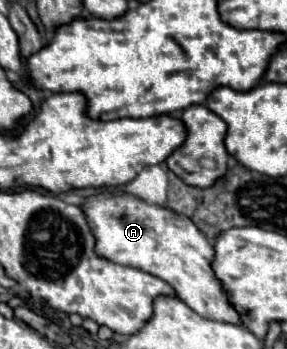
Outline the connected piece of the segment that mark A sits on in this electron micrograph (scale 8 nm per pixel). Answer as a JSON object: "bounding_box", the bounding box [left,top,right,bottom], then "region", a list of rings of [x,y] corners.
{"bounding_box":[81,194,239,324],"region":[[[95,194],[85,198],[81,210],[95,236],[97,256],[165,280],[173,286],[175,296],[203,318],[239,324],[239,314],[229,306],[227,296],[211,270],[215,254],[213,244],[189,218],[169,208],[147,204],[131,194]]]}

